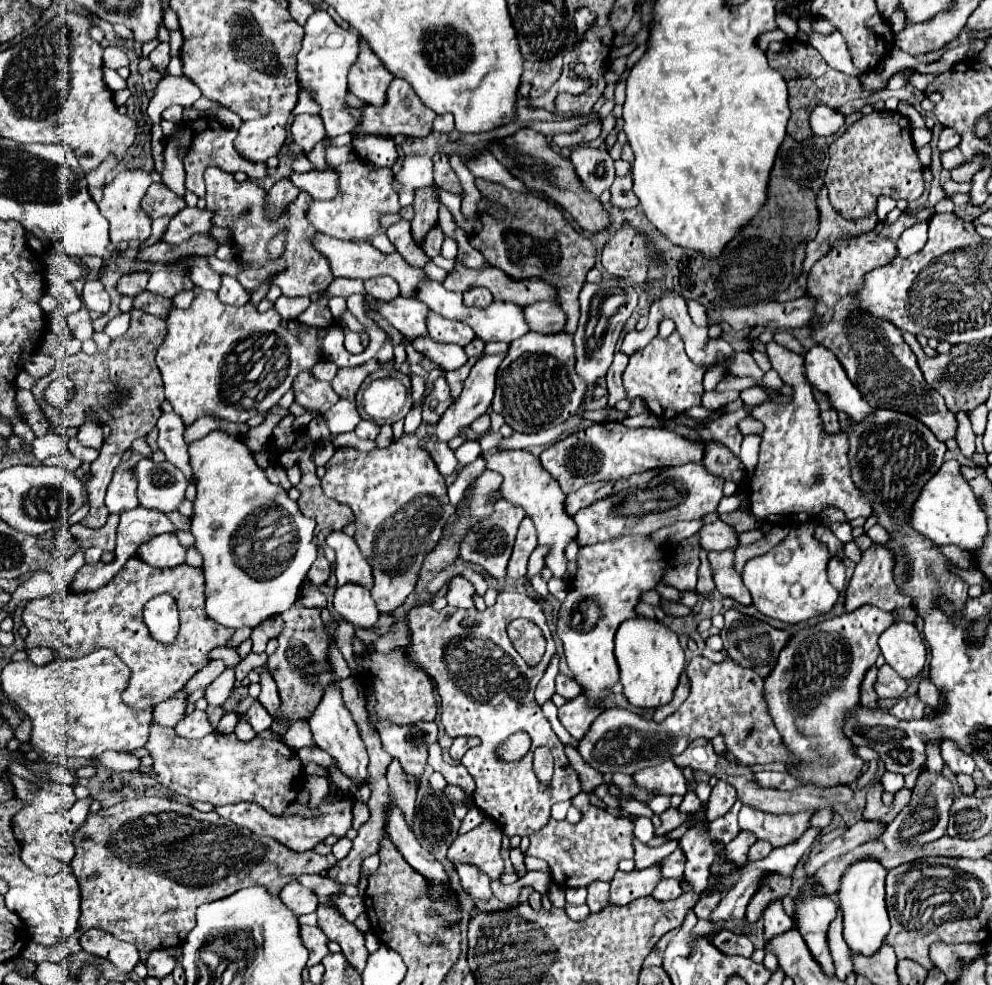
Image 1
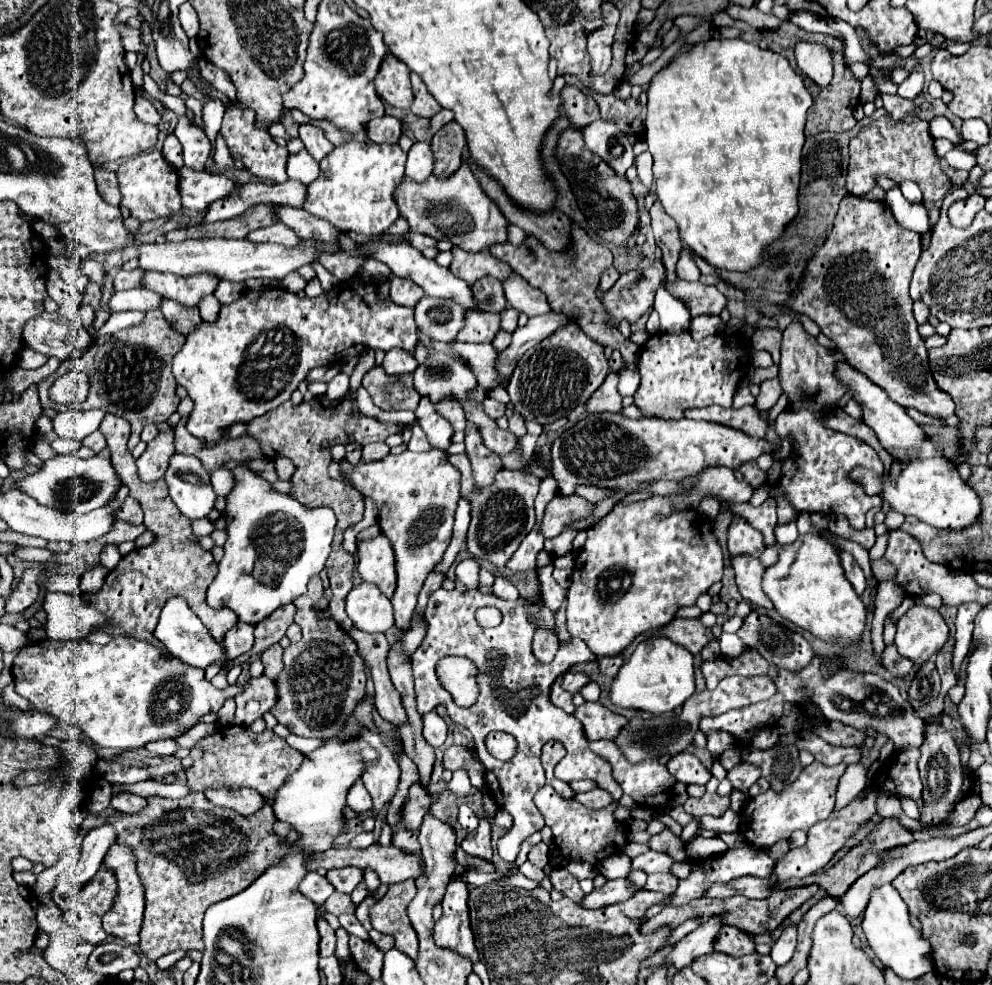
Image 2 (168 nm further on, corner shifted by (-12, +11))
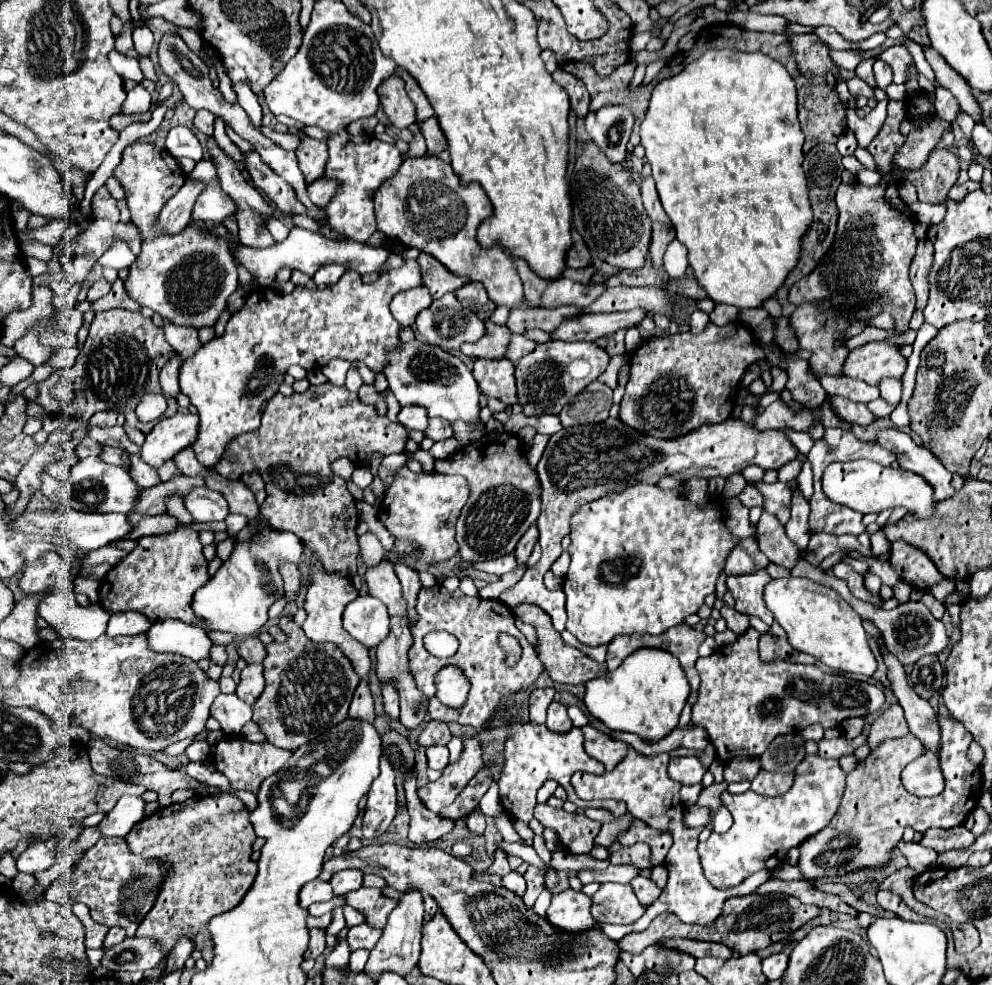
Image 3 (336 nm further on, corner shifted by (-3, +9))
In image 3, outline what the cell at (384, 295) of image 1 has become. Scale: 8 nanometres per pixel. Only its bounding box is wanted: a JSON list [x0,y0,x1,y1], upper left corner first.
[390,286,432,326]

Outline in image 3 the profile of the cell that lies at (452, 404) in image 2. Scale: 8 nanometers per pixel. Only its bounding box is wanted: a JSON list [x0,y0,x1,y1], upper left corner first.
[424,418,452,442]

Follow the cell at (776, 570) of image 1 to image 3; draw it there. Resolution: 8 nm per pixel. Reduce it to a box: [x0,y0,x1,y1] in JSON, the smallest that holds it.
[764,578,876,678]

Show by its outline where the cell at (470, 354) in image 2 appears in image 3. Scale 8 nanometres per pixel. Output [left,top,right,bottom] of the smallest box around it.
[474,360,518,406]

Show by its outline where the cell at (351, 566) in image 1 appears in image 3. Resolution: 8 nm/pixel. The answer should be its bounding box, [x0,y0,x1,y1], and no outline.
[364,560,408,620]

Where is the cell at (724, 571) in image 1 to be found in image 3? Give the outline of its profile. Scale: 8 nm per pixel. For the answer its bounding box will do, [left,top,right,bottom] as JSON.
[726,570,774,626]

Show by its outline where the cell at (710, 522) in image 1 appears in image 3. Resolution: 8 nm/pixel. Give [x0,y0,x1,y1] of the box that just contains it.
[726,538,770,576]

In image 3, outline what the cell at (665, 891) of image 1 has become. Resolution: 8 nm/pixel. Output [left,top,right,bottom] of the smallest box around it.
[630,876,662,906]

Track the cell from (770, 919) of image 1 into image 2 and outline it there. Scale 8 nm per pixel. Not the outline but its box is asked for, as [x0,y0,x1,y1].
[771,924,797,964]

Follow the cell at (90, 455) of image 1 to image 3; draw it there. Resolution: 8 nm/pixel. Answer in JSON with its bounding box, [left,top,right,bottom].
[76,440,102,460]

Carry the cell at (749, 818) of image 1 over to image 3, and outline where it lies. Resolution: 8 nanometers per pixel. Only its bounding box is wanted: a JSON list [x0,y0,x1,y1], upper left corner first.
[700,756,846,888]

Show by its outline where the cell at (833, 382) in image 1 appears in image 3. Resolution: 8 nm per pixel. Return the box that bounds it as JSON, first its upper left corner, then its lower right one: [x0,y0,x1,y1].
[878,428,956,502]

